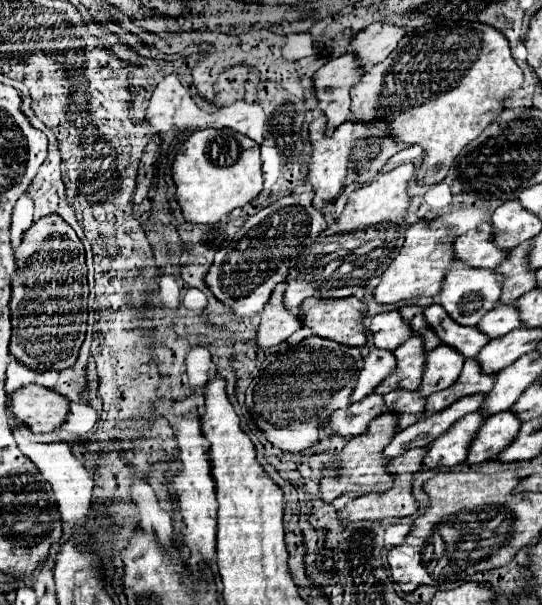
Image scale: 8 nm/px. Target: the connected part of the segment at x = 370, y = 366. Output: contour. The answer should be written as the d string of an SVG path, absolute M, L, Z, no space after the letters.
M371 348L369 354L365 356L365 366L359 374L359 382L353 390L351 402L357 402L371 394L387 376L391 376L397 370L397 358L393 356L391 350L381 350L381 348Z

